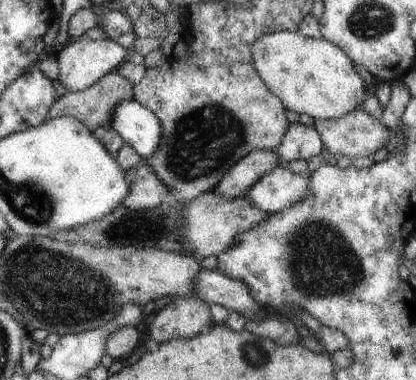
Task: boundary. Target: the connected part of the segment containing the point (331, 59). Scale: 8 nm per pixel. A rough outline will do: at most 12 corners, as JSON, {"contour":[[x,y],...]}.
{"contour":[[274,30],[250,65],[285,110],[313,120],[358,107],[365,84],[322,38]]}

